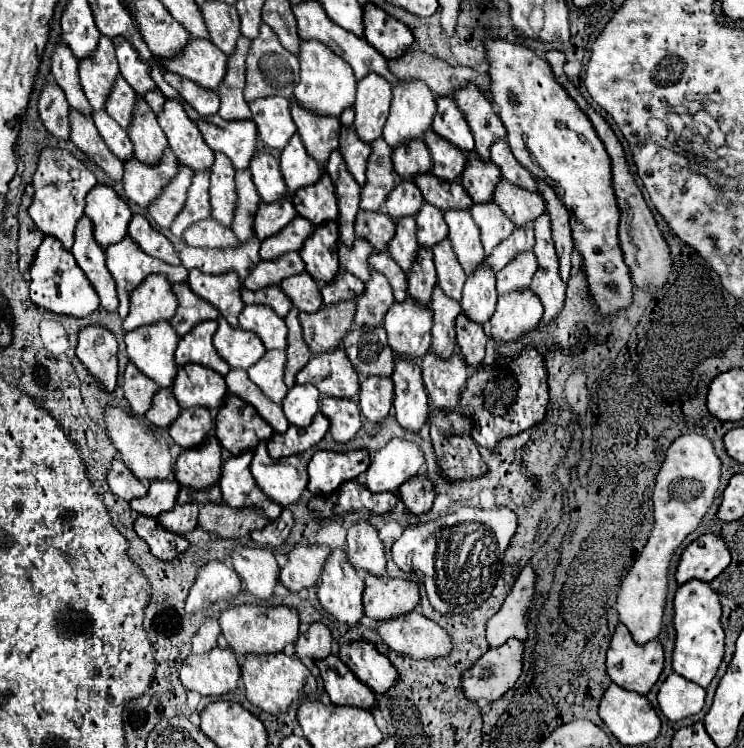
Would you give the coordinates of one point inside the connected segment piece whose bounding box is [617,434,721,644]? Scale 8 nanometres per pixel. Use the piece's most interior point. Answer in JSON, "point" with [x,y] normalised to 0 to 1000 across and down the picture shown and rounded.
{"point":[922,647]}

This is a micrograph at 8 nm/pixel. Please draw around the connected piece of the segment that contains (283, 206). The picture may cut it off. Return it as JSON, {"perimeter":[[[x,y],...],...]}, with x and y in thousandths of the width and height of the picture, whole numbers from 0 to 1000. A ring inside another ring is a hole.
{"perimeter":[[[380,265],[375,270],[364,270],[356,273],[351,270],[345,283],[343,283],[343,316],[348,321],[356,321],[367,313],[372,313],[380,302],[386,302],[386,297],[391,297],[391,291],[397,291],[397,278],[388,270],[388,265]]]}

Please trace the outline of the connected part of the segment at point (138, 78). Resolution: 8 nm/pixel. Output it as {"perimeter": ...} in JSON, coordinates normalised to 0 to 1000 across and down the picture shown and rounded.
{"perimeter":[[[160,48],[152,53],[152,59],[155,59],[155,72],[157,72],[163,102],[176,112],[176,118],[190,131],[195,131],[195,136],[206,144],[206,150],[214,150],[219,144],[222,128],[216,126],[216,120],[208,115],[203,104],[200,83],[192,83],[184,67],[168,51]]]}

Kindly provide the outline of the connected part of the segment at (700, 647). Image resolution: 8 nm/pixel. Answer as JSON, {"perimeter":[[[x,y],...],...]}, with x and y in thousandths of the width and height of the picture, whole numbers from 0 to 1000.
{"perimeter":[[[926,775],[913,783],[907,794],[907,824],[905,837],[910,845],[907,869],[905,869],[905,896],[921,904],[929,912],[950,920],[974,872],[974,845],[969,837],[969,805],[966,794],[956,786],[953,778]]]}

